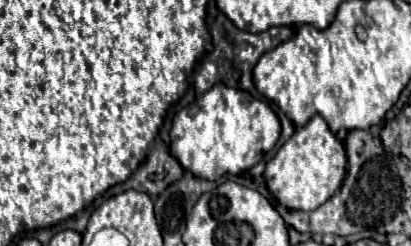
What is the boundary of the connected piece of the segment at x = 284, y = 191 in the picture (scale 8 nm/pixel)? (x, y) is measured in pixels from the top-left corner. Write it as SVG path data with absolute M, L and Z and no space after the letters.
M316 114L306 126L298 128L266 164L264 180L268 184L268 190L282 206L292 210L314 210L342 186L342 180L346 176L346 162L344 144L330 132L326 120Z

